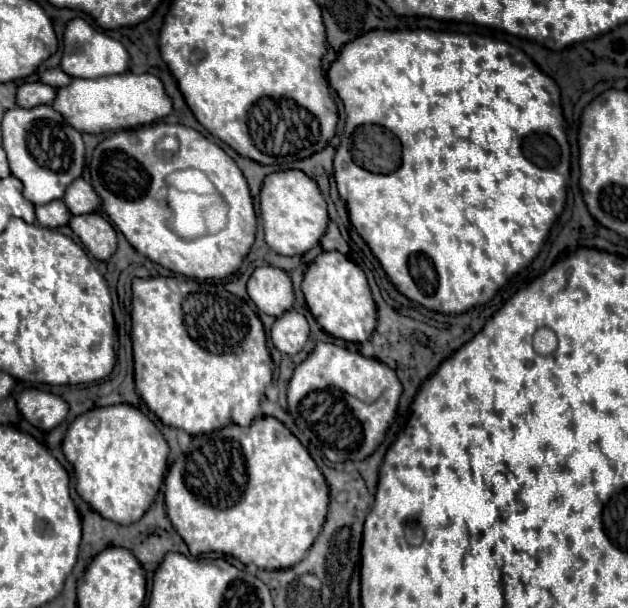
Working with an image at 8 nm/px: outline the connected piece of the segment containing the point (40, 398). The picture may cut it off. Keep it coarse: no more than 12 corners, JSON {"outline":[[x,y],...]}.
{"outline":[[42,389],[18,397],[20,413],[52,431],[68,415],[68,403]]}

